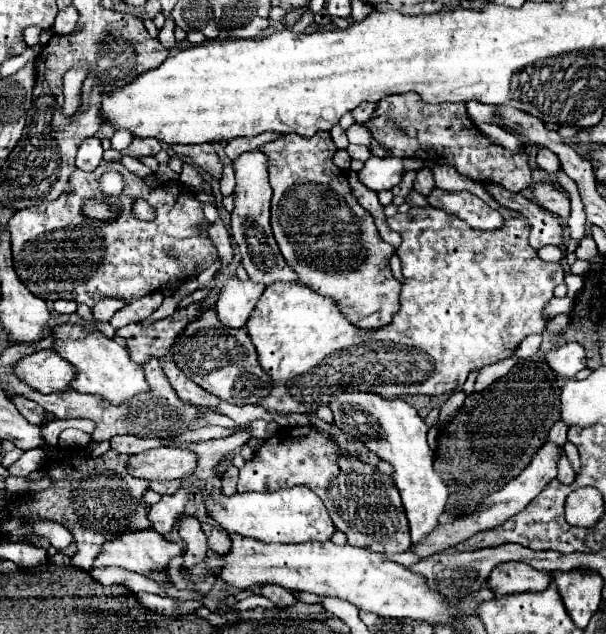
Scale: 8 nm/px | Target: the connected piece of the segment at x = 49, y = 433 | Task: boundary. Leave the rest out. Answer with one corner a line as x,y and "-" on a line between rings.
70,418
70,420
50,420
50,422
46,422
46,426
42,426
44,442
46,442
48,446
58,444
58,436
60,436
60,432
66,430
66,428
80,428
80,430
84,430
84,432
92,434
94,424
92,424
90,420
84,422
84,420
74,420
74,418

